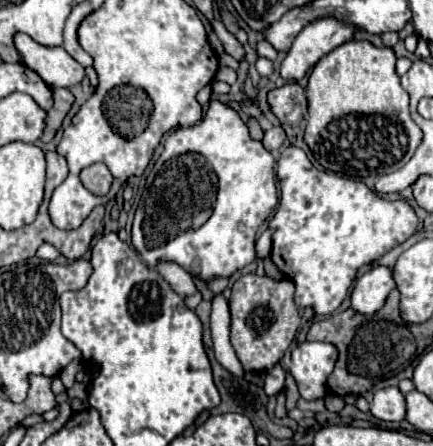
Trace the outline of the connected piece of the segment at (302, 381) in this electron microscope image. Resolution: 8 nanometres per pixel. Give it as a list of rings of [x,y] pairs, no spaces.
[[[304,341],[292,349],[290,373],[304,399],[312,401],[326,395],[326,379],[336,359],[338,351],[330,343]]]

